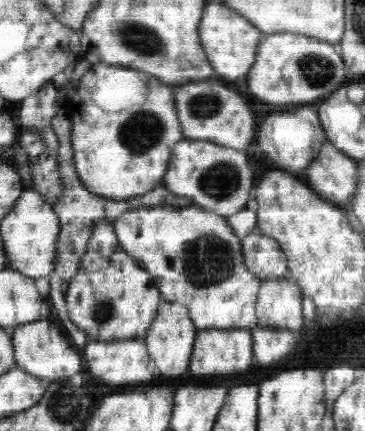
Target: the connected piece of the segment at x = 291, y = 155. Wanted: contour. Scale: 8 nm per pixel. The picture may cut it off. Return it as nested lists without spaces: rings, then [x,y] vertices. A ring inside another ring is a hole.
[[[315,104],[304,105],[298,111],[284,111],[266,117],[260,123],[256,134],[256,143],[276,165],[282,165],[286,171],[304,171],[318,159],[320,148],[327,141],[322,123],[316,112]]]

